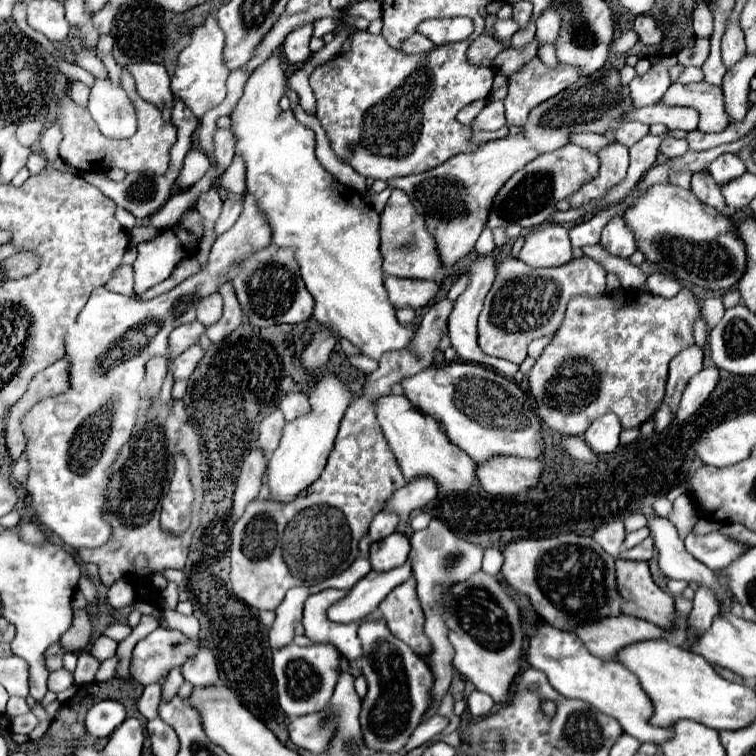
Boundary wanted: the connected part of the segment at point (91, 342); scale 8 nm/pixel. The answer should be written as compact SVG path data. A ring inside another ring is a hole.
M247 193L245 195L245 209L237 223L223 235L217 237L207 265L193 277L185 279L181 285L163 293L149 301L135 301L127 295L107 291L105 287L97 287L83 311L79 313L73 327L65 333L65 359L69 361L69 389L57 397L45 397L39 405L33 405L29 413L25 413L23 431L27 437L25 455L29 461L29 479L27 479L27 493L29 505L35 509L39 521L59 535L69 547L73 549L95 549L109 541L111 525L103 519L105 501L107 501L107 487L109 487L109 469L117 459L121 445L125 445L133 433L137 423L139 403L141 403L141 385L145 379L145 365L153 357L169 359L169 333L183 325L195 321L195 311L199 299L211 295L219 289L221 283L233 281L241 271L241 261L249 257L255 249L267 247L271 243L271 229L265 221L261 209L257 209L257 199Z

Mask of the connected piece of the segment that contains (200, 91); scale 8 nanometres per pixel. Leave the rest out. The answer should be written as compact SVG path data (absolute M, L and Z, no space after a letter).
M209 15L199 27L191 31L191 43L179 53L177 67L171 77L171 89L175 97L181 97L185 105L201 119L209 109L217 107L225 99L225 81L229 75L229 69L223 65L223 53L217 51L217 43L225 43L225 33L221 33L221 27L217 25L215 15Z

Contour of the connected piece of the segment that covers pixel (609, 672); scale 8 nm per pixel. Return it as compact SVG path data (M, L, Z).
M541 625L537 635L529 641L529 649L527 649L527 655L525 659L529 661L531 667L535 669L541 669L547 677L549 677L549 683L563 695L563 697L569 697L569 699L581 699L581 701L587 701L591 703L593 707L597 707L601 713L607 713L611 717L615 717L623 731L637 737L641 743L653 743L653 745L663 745L665 741L673 739L673 733L671 729L661 729L661 727L655 727L649 723L651 715L653 715L653 705L647 697L647 693L641 689L639 681L637 681L637 675L633 675L629 669L625 669L621 663L615 663L615 661L603 661L595 655L589 653L589 649L583 645L583 641L571 633L571 631L559 631L551 625Z

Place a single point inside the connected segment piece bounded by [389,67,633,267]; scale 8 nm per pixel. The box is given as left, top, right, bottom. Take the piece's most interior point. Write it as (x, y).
(454, 198)

